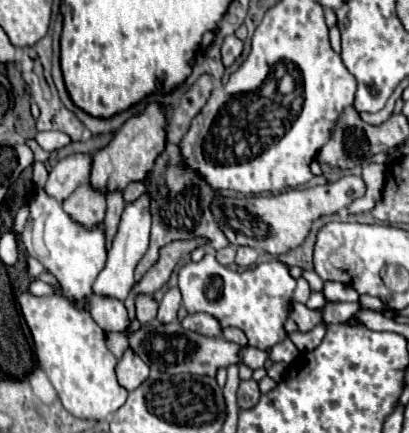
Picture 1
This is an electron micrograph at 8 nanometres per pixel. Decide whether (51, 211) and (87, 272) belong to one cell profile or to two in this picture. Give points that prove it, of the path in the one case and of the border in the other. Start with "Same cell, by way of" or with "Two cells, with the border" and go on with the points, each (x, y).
Same cell, by way of (51, 246)

